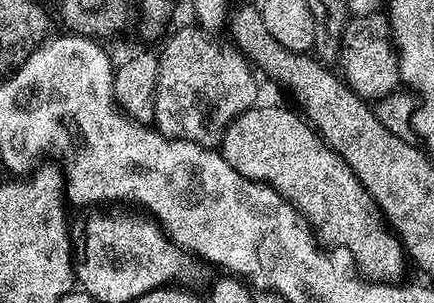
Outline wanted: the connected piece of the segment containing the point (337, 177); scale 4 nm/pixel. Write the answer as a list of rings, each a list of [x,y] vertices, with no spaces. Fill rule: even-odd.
[[[253,106],[246,112],[241,112],[226,128],[220,151],[228,166],[232,166],[232,170],[236,170],[244,178],[255,180],[257,184],[267,184],[280,193],[310,223],[319,244],[348,249],[354,265],[366,279],[379,282],[401,281],[402,271],[408,265],[402,241],[392,231],[381,209],[344,158],[338,156],[301,115],[298,117],[286,108],[260,107]]]

